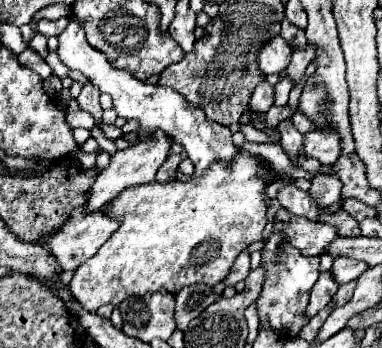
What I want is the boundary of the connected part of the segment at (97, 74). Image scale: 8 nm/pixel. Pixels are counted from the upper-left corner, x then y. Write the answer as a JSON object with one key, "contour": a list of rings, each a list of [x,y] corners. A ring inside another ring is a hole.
{"contour":[[[70,22],[68,28],[58,36],[58,40],[60,40],[60,48],[58,48],[60,60],[70,70],[82,72],[96,88],[110,94],[114,98],[114,110],[118,112],[118,116],[122,116],[126,120],[138,120],[140,122],[138,136],[142,140],[146,140],[150,134],[154,134],[158,128],[162,128],[174,142],[180,142],[196,166],[194,176],[200,176],[212,164],[214,158],[232,158],[238,152],[230,138],[232,132],[226,126],[208,120],[200,108],[188,104],[186,98],[182,94],[178,94],[176,90],[164,88],[158,84],[156,86],[146,84],[142,80],[134,78],[128,70],[116,70],[104,58],[104,54],[100,54],[86,42],[84,30],[76,22]]]}

